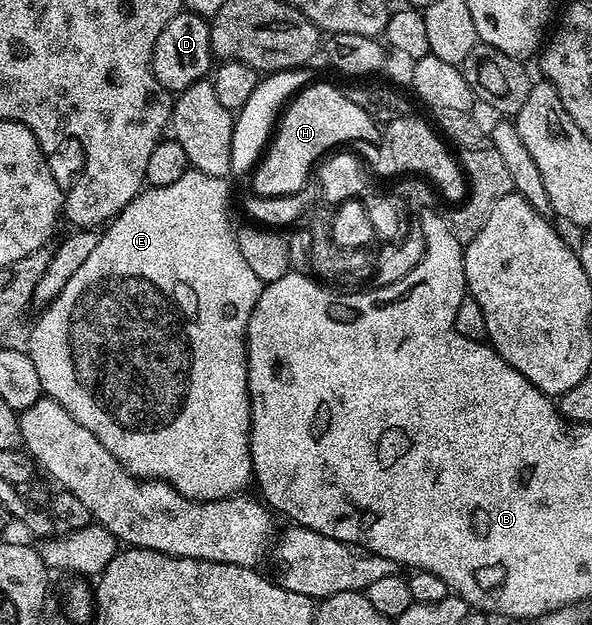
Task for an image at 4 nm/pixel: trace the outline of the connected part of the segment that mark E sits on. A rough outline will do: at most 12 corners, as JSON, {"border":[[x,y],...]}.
{"border":[[228,183],[145,188],[26,352],[128,473],[253,480]]}

